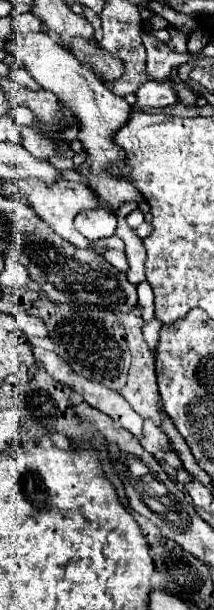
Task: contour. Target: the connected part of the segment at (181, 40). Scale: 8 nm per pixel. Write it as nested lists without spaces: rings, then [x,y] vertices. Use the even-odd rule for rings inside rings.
[[[169,26],[169,30],[171,30],[171,42],[167,44],[169,46],[169,50],[173,50],[173,52],[187,52],[187,34],[183,34],[181,30],[177,30],[175,26]]]

